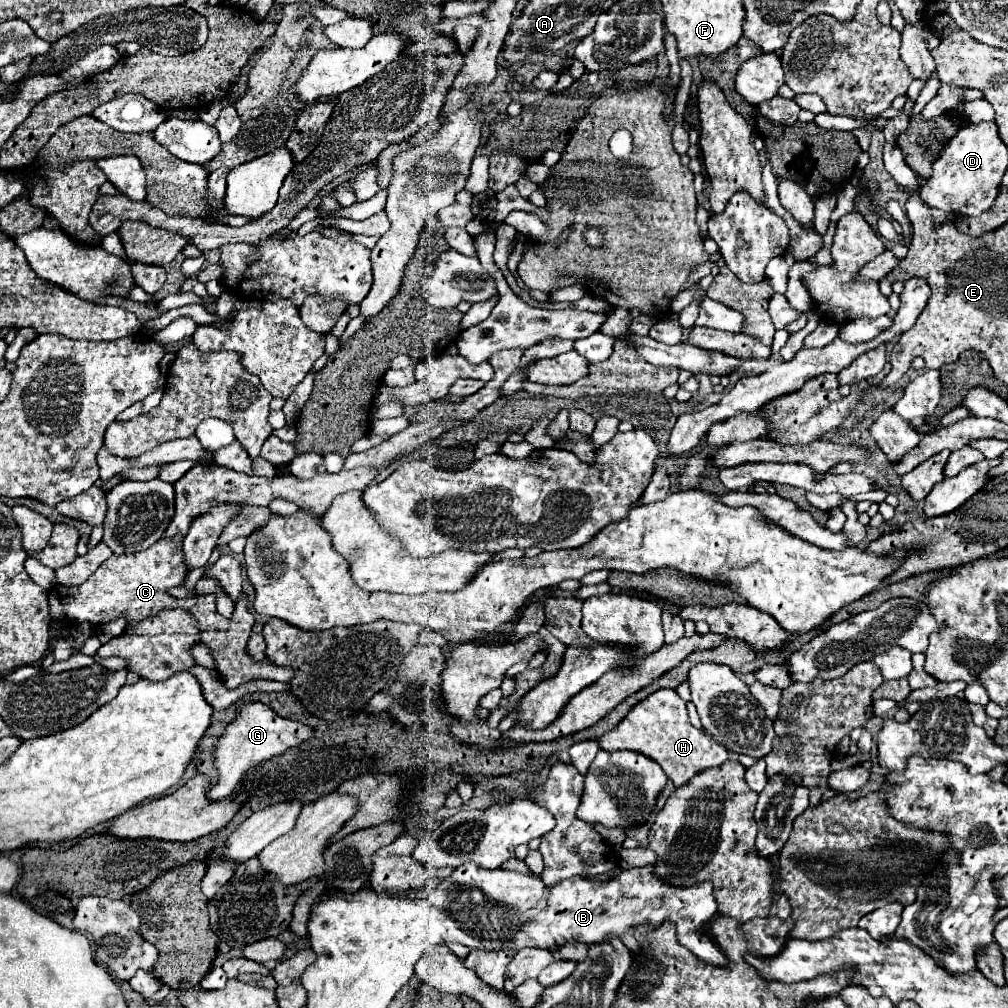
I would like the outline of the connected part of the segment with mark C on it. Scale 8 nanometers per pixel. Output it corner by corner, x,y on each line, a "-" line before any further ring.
182,535
162,537
154,545
150,545
150,549
138,553
112,555
82,585
74,587
56,585
48,593
52,621
68,621
72,625
90,623
94,631
100,631
106,623
118,617
126,617
126,625
132,625
144,621
150,615
160,613
162,609
174,609
174,607
192,609
194,607
192,599
182,601
168,593
168,589
182,585
184,577
190,571
190,567
184,561
182,543
184,543

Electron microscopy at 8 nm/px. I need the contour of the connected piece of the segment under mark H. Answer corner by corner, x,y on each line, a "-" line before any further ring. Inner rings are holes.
674,689
654,691
652,695
636,703
612,731
608,731
598,739
598,745
600,749
606,749
610,753
620,749
634,749
652,757
674,781
676,787
682,787
696,773
708,767
722,765
730,757
728,751
718,741
714,741
704,729
696,729
688,721
686,703
678,697

